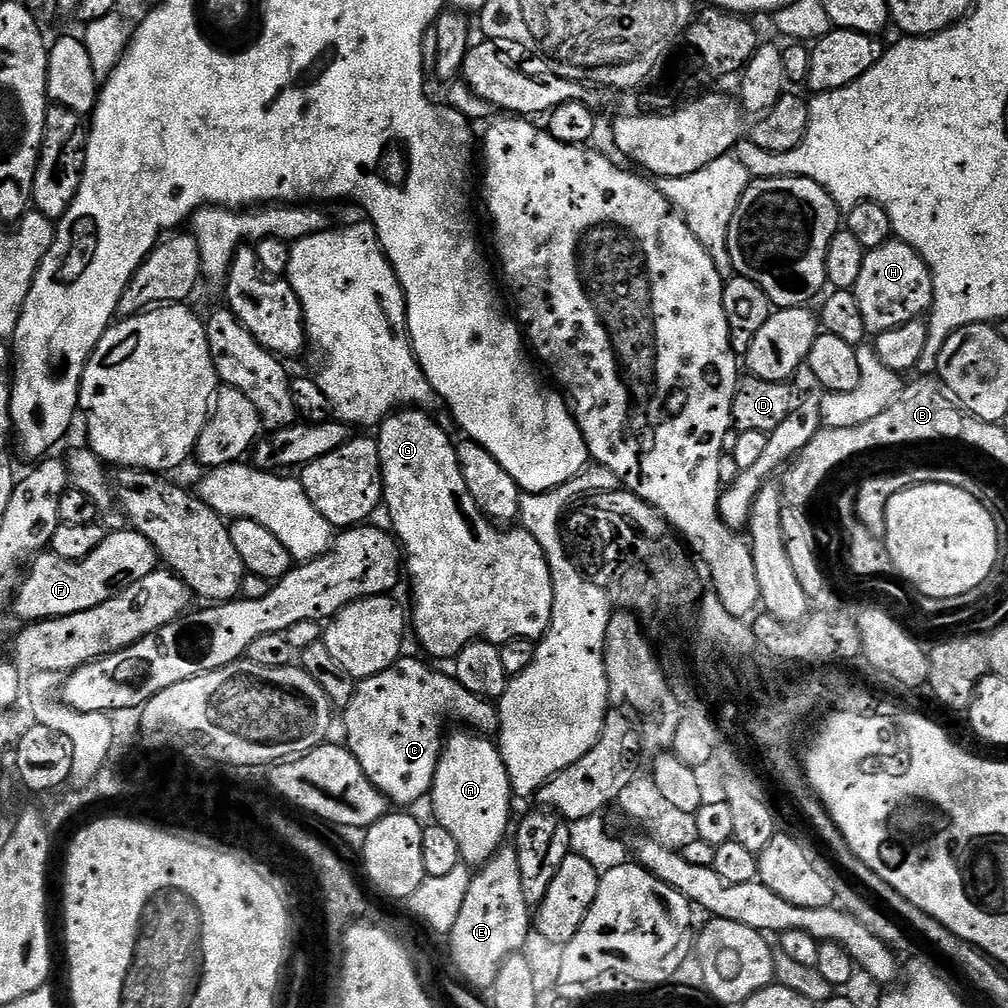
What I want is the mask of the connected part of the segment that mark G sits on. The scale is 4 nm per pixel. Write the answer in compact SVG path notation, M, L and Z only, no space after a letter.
M408 406L403 410L397 410L387 416L383 424L379 425L378 443L380 445L380 461L384 471L384 499L383 503L388 504L388 516L392 519L390 525L397 541L402 545L403 555L406 557L406 572L412 575L412 600L416 605L410 608L410 624L414 629L414 636L420 639L420 644L432 656L440 660L451 661L466 647L473 644L475 640L487 640L489 644L502 645L511 640L534 640L539 641L548 635L552 620L556 614L556 595L554 594L554 582L552 581L552 570L548 565L546 554L542 546L522 526L508 526L503 532L503 527L497 526L485 516L482 509L474 502L474 498L466 490L466 482L462 478L462 470L458 462L456 444L448 437L448 432L432 416L427 416L427 411L417 410Z

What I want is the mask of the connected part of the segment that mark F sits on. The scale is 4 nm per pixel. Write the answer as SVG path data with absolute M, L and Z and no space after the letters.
M135 530L127 531L109 531L102 546L81 560L58 558L58 554L51 550L39 553L27 565L17 587L11 606L14 616L16 612L17 618L24 620L20 622L35 622L82 614L82 610L94 610L94 606L102 606L102 602L114 598L134 582L146 578L146 574L157 571L158 555L150 538Z

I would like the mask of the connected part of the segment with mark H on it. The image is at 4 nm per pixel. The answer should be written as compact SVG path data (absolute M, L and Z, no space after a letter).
M895 238L888 240L882 246L869 248L865 251L862 270L858 273L858 282L851 289L854 298L858 298L858 310L866 321L868 336L875 338L884 332L894 330L898 326L908 324L912 320L927 317L932 310L934 298L934 282L926 262L908 245L905 240Z

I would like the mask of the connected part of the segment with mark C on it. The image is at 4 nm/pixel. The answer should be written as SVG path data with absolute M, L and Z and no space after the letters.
M401 658L394 666L359 681L354 698L343 713L344 724L348 727L346 747L354 754L370 782L393 805L416 804L432 791L442 753L440 727L447 720L465 720L469 729L480 734L496 734L500 730L500 710L491 700L484 700L478 694L470 694L451 675L443 676L420 660Z

